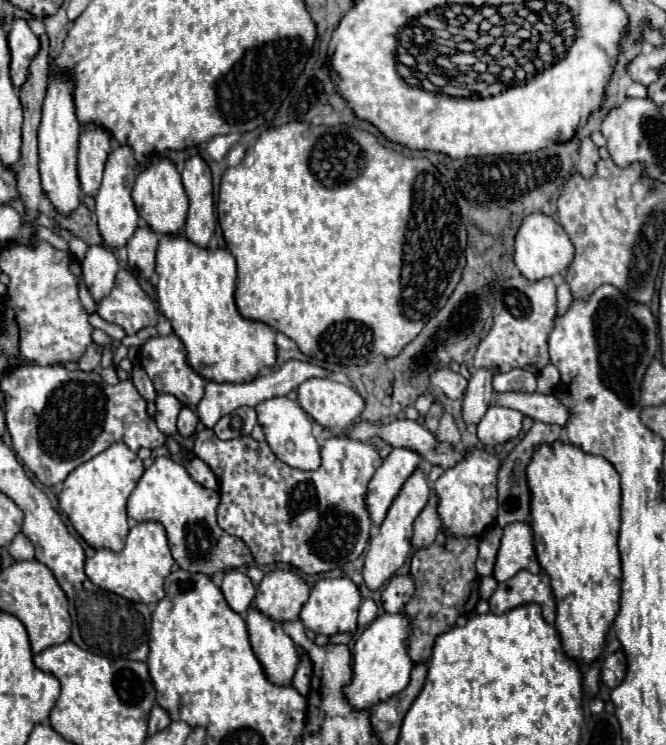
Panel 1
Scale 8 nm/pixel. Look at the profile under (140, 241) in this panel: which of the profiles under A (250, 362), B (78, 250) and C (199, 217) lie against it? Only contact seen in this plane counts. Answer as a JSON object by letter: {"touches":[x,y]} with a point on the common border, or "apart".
{"A":{"touches":[155,255]},"B":"apart","C":"apart"}

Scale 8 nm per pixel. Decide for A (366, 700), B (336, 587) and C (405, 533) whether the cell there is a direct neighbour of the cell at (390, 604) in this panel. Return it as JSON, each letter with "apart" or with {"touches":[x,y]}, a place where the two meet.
{"A":{"touches":[394,612]},"B":"apart","C":{"touches":[389,579]}}

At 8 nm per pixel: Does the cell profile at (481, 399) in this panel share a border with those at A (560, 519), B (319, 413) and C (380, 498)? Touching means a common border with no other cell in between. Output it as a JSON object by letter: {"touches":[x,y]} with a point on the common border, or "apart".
{"A":"apart","B":"apart","C":"apart"}

